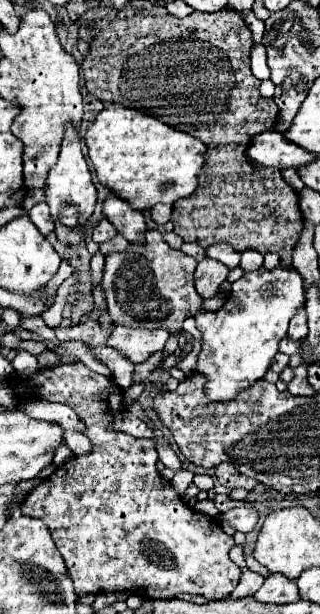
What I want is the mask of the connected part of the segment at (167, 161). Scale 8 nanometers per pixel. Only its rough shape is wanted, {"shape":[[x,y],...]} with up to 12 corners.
{"shape":[[125,105],[87,129],[99,183],[137,211],[199,185],[207,147]]}

